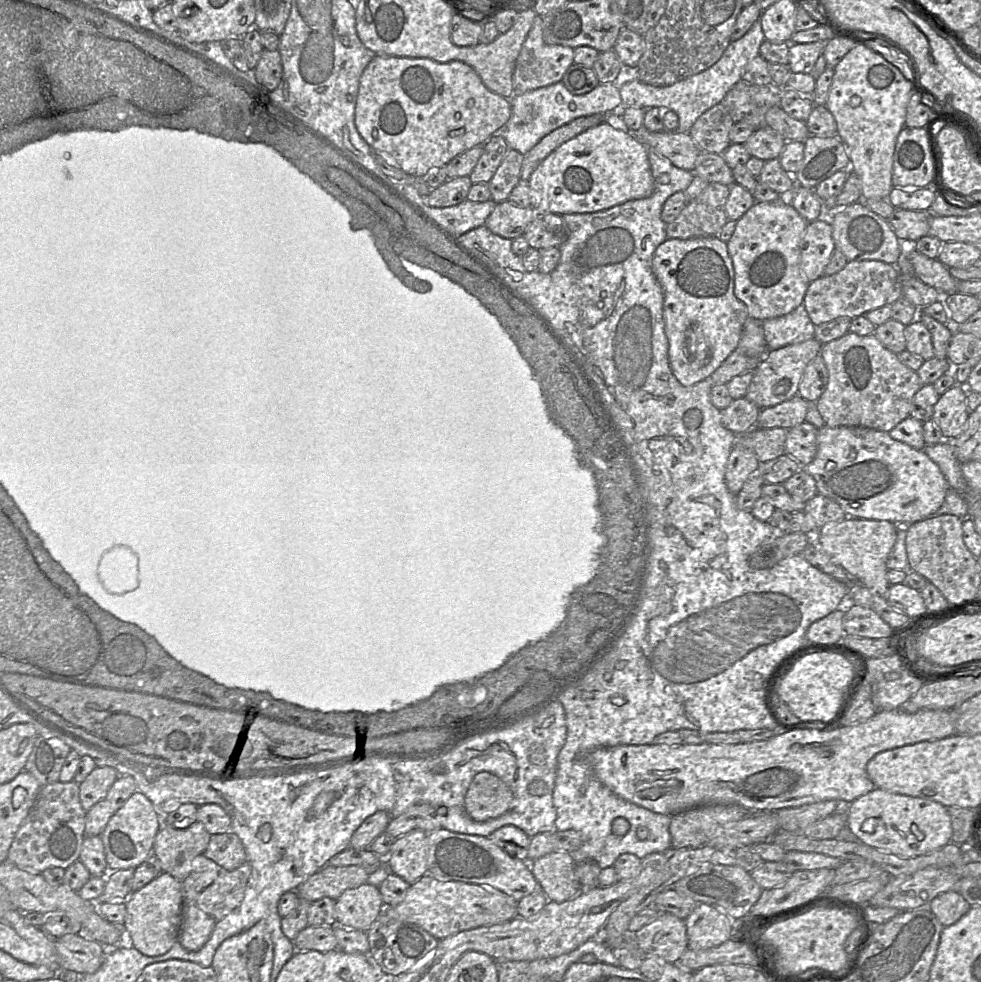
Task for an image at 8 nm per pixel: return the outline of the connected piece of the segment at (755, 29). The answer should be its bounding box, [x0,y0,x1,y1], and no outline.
[619,18,765,133]

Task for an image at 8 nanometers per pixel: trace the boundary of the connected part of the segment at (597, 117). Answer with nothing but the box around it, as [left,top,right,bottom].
[520,114,607,183]

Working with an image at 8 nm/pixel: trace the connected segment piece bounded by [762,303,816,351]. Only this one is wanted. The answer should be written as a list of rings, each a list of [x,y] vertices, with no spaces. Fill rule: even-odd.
[[[803,303],[789,314],[762,321],[768,351],[814,338],[816,326]]]

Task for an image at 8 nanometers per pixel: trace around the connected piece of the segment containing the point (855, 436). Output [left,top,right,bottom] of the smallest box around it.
[801,427,950,526]

